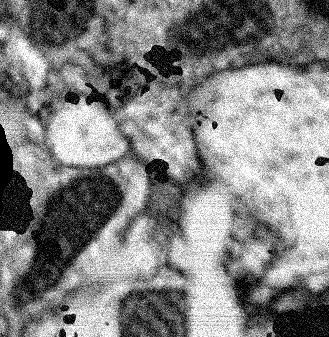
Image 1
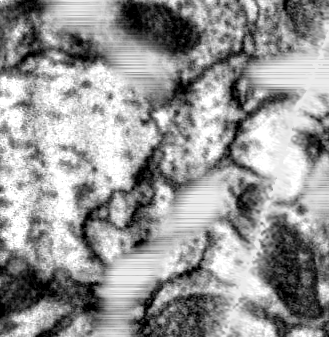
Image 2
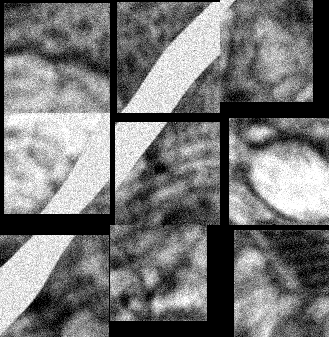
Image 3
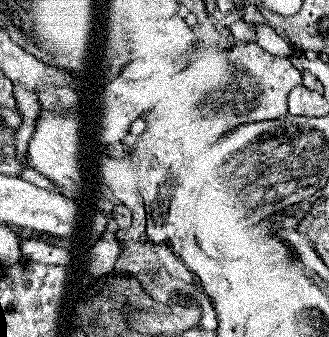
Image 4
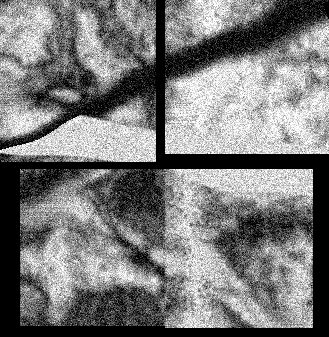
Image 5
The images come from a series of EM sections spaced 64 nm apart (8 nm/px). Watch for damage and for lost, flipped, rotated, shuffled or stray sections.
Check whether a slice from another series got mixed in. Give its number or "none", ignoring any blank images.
4

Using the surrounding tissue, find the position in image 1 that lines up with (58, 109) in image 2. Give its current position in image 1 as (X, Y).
(307, 116)

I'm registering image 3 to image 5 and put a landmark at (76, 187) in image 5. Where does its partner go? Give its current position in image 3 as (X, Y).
(260, 240)

